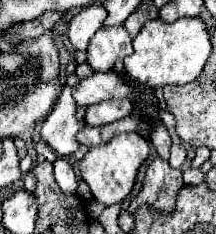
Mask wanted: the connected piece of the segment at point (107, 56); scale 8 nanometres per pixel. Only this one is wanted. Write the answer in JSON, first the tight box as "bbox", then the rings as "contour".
{"bbox":[87,25,133,73],"contour":[[[123,25],[99,29],[95,37],[89,41],[87,63],[93,67],[93,71],[105,73],[105,71],[111,71],[119,59],[131,53],[133,53],[131,37]]]}

